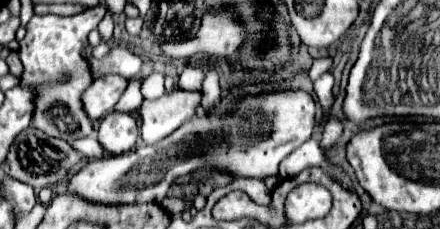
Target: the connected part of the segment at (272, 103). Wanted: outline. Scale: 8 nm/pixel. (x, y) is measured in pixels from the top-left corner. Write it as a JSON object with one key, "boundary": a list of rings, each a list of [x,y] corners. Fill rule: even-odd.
{"boundary":[[[300,89],[250,97],[244,99],[230,115],[208,113],[204,117],[190,119],[158,145],[86,163],[68,181],[68,191],[84,201],[102,205],[160,203],[176,175],[190,173],[200,165],[212,165],[236,177],[266,179],[278,173],[278,165],[284,157],[312,137],[316,125],[314,113],[314,99]]]}

